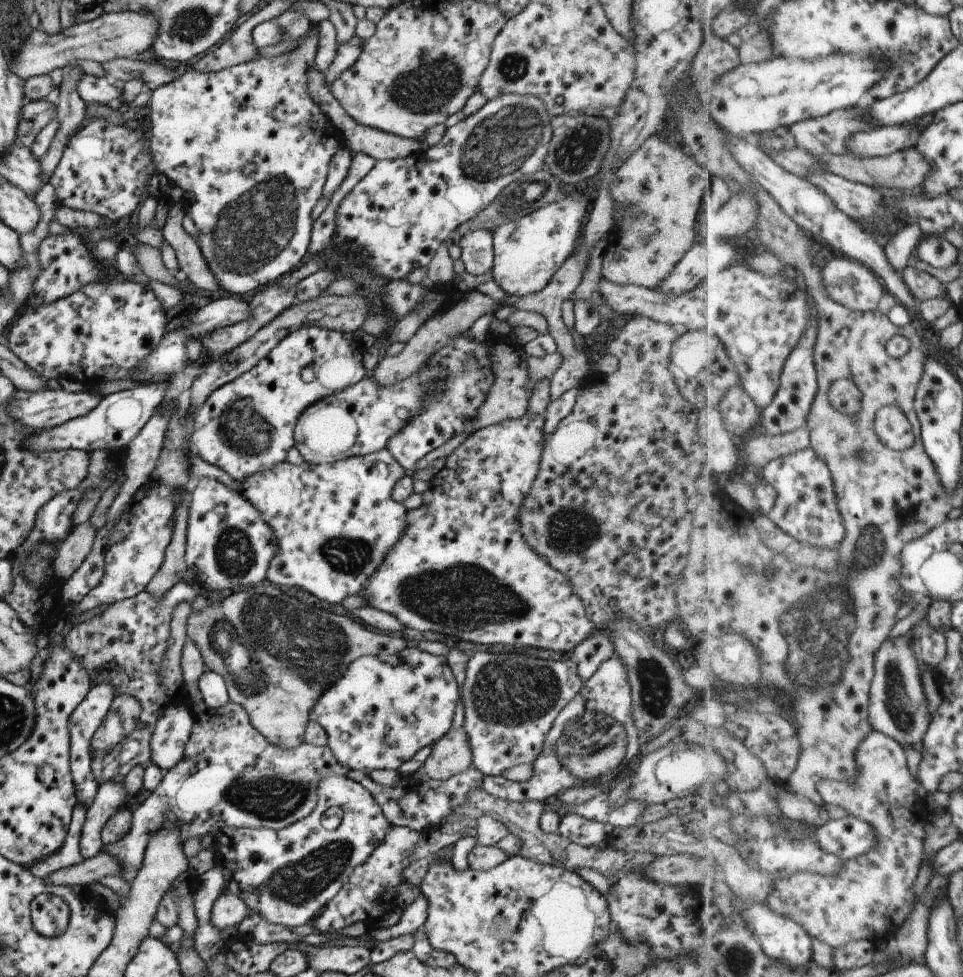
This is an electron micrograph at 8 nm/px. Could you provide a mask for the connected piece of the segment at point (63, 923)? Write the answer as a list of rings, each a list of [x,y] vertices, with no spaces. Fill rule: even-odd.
[[[41,893],[30,902],[30,921],[33,930],[42,937],[61,936],[67,928],[69,917],[66,902],[55,895]]]

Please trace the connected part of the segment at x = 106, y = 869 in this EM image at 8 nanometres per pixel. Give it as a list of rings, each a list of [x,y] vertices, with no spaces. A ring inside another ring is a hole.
[[[103,851],[73,866],[56,870],[47,875],[43,882],[46,885],[89,886],[97,883],[103,876],[120,876],[120,866],[116,859]]]

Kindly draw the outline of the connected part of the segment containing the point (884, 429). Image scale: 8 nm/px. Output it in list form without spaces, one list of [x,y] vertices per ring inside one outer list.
[[[889,405],[878,412],[876,431],[882,447],[904,451],[911,448],[917,439],[909,417],[900,408]]]

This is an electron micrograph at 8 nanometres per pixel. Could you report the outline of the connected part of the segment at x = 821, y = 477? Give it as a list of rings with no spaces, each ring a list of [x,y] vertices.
[[[812,447],[771,461],[763,468],[762,478],[777,492],[775,504],[768,512],[777,526],[804,544],[839,550],[846,538],[846,526],[838,507],[834,476]]]

